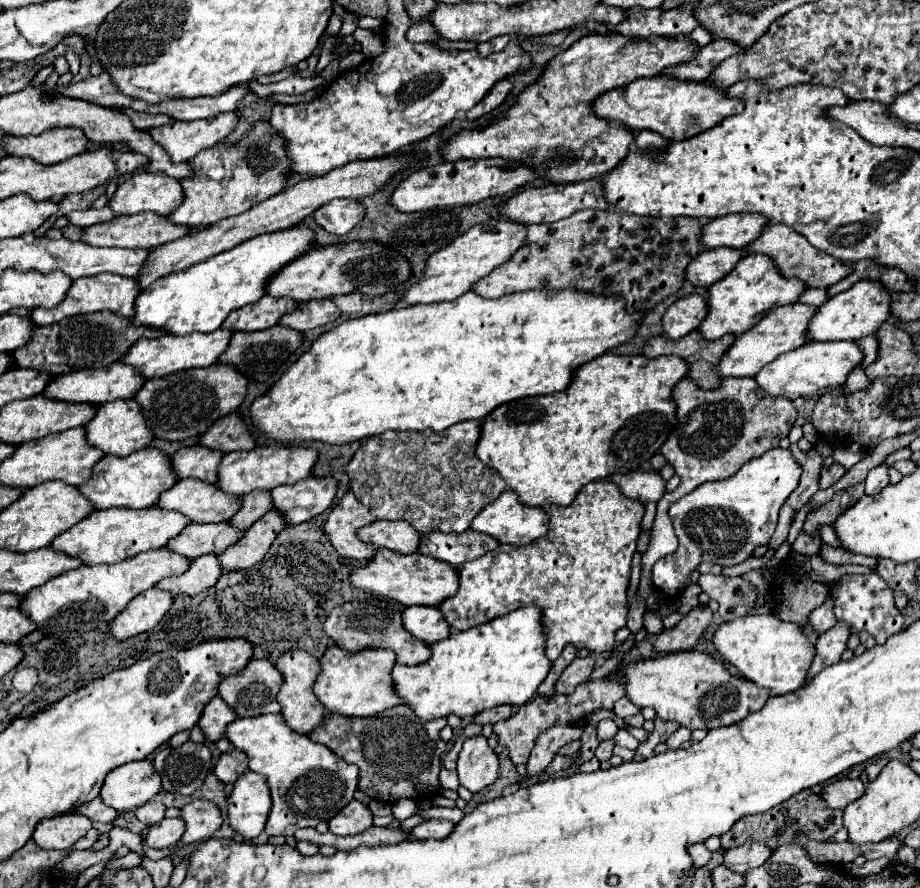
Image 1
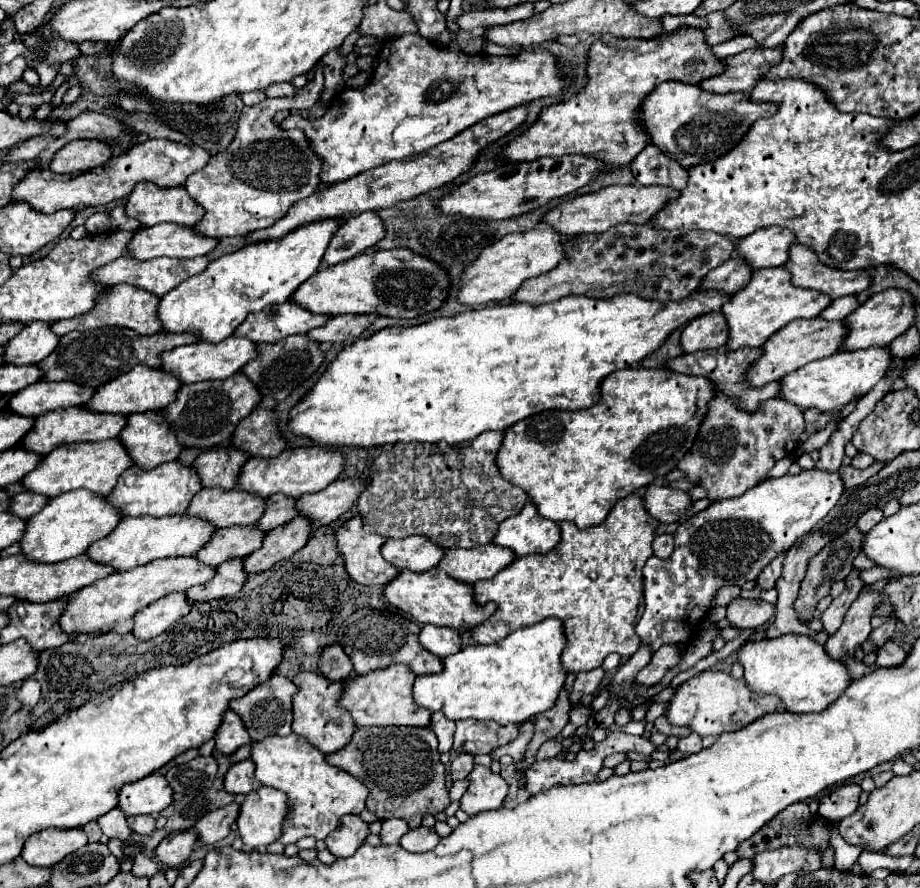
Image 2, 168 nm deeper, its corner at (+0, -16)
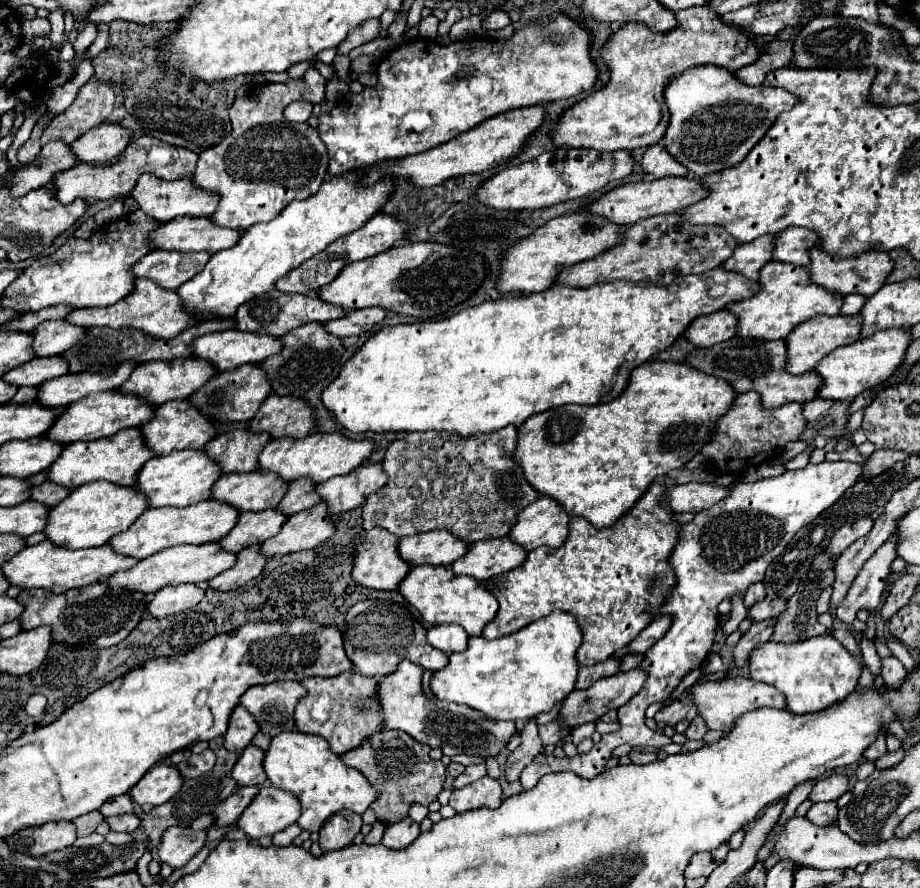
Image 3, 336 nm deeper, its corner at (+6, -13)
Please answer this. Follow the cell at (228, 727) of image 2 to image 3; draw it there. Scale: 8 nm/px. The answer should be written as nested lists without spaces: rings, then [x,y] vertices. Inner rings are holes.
[[[237,705],[231,713],[229,729],[223,737],[223,747],[229,751],[243,751],[257,731],[257,723],[253,721],[253,717],[249,717],[249,711],[245,711],[243,705]]]

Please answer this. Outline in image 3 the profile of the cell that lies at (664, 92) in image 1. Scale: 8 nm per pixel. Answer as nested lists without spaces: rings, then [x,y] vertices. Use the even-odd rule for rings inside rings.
[[[713,65],[683,71],[665,87],[663,97],[671,115],[663,137],[665,149],[697,177],[743,161],[753,145],[767,133],[769,125],[773,125],[783,111],[789,111],[797,103],[797,97],[785,89],[767,85],[749,87],[737,81],[729,71]]]

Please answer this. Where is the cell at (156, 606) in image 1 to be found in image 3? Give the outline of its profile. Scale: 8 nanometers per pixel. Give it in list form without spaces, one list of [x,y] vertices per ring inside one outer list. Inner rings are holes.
[[[173,585],[173,587],[159,589],[153,601],[147,605],[147,613],[157,619],[169,617],[173,613],[195,607],[203,599],[203,593],[205,591],[197,585],[177,585],[177,587]]]

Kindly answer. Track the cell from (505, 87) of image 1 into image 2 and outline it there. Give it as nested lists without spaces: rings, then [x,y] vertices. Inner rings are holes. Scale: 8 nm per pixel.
[[[517,106],[511,110],[505,110],[497,116],[487,118],[487,128],[467,128],[463,130],[459,136],[439,144],[435,150],[427,150],[419,156],[409,156],[407,160],[395,160],[391,164],[383,164],[379,168],[371,168],[371,172],[363,172],[355,178],[337,182],[329,188],[317,190],[315,194],[311,194],[305,200],[299,200],[293,204],[293,208],[289,210],[289,214],[285,218],[281,218],[279,222],[275,222],[273,226],[253,232],[247,236],[247,242],[257,242],[257,240],[275,240],[285,236],[287,232],[291,232],[293,228],[307,224],[307,222],[315,222],[315,220],[325,220],[325,218],[335,218],[335,216],[355,216],[367,210],[383,210],[383,208],[391,208],[397,202],[403,200],[411,200],[419,194],[425,194],[429,190],[441,188],[445,184],[451,184],[457,176],[465,174],[477,160],[477,156],[481,154],[481,150],[489,144],[493,144],[495,140],[507,136],[509,132],[513,132],[517,126],[521,126],[527,120],[527,106]]]

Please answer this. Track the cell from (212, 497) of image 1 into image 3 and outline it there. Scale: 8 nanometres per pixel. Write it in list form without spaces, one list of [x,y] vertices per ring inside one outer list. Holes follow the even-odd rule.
[[[229,473],[229,477],[221,475],[213,489],[211,497],[215,501],[223,501],[237,509],[239,513],[245,511],[265,511],[265,509],[275,509],[285,495],[285,481],[279,477],[267,475],[267,473]]]

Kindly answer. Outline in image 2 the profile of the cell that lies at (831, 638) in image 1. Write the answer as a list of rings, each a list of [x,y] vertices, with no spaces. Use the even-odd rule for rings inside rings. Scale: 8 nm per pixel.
[[[863,590],[845,614],[841,628],[827,640],[827,654],[835,660],[845,660],[855,652],[855,646],[865,642],[871,632],[871,616],[881,604],[881,596],[873,590]]]

